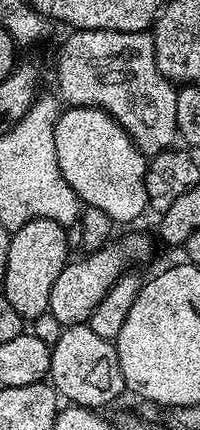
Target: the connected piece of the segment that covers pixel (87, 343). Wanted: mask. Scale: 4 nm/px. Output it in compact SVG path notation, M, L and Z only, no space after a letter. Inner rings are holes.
M87 323L66 326L61 339L51 346L49 381L64 402L96 411L102 410L102 405L113 404L125 393L121 363L114 344L101 339L101 335L95 334Z

